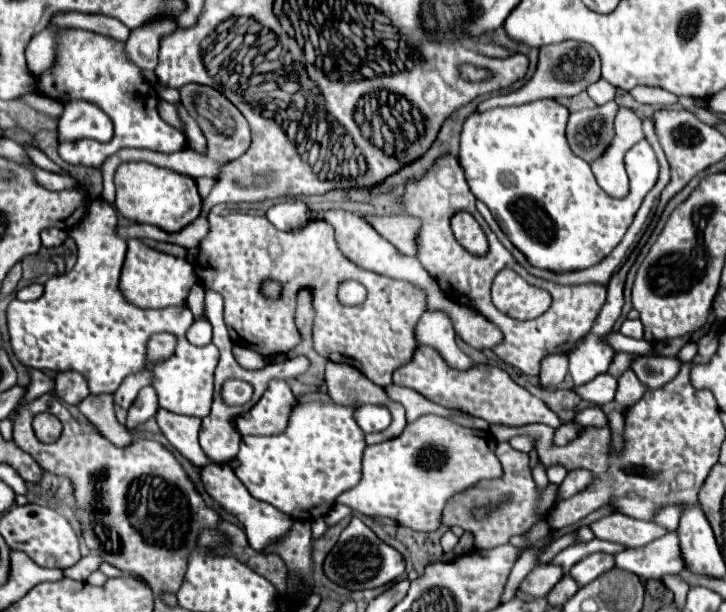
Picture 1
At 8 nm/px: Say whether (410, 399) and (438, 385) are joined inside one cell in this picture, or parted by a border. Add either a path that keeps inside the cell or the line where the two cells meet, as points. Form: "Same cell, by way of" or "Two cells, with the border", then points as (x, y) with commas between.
Two cells, with the border (393, 383), (401, 387), (417, 390), (428, 400), (440, 406), (459, 410), (470, 416), (484, 419), (486, 422), (489, 422), (489, 425)

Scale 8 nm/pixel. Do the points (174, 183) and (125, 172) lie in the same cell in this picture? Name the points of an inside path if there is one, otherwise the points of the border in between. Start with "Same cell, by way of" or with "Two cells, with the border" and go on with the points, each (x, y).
Same cell, by way of (142, 182)

